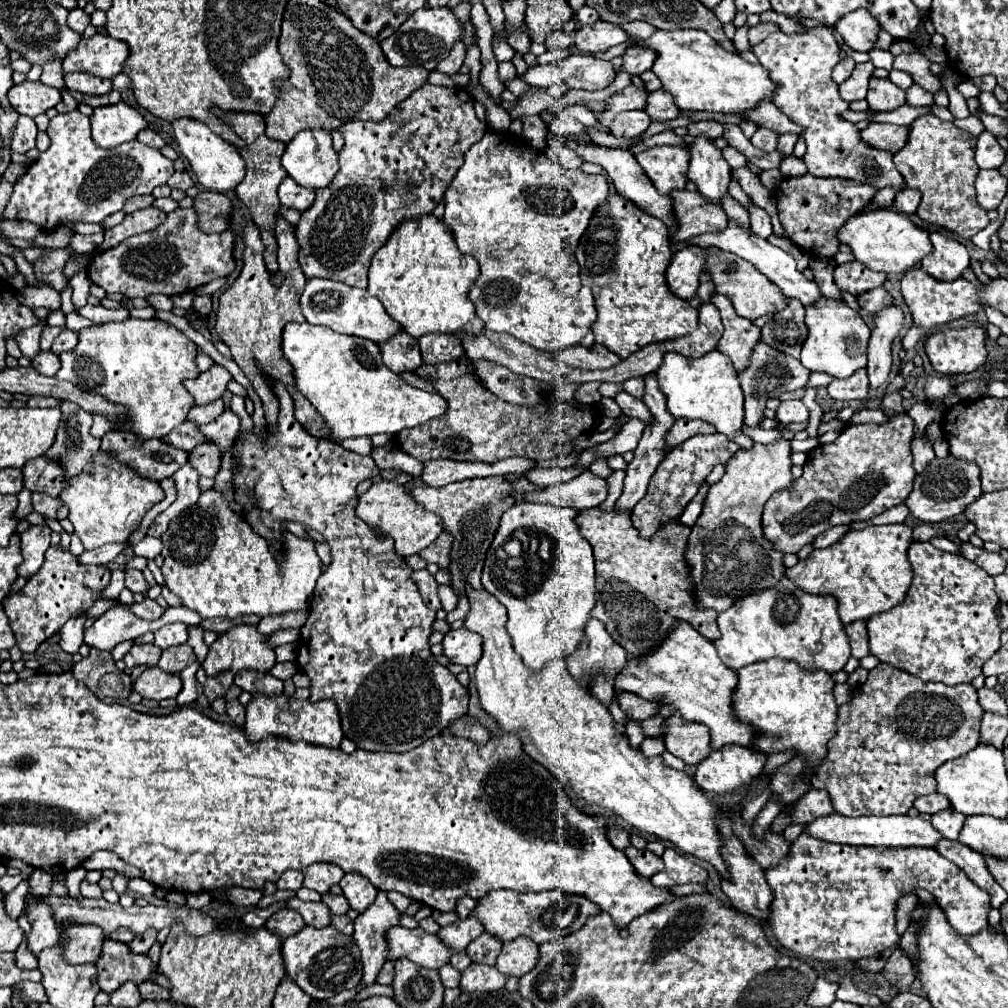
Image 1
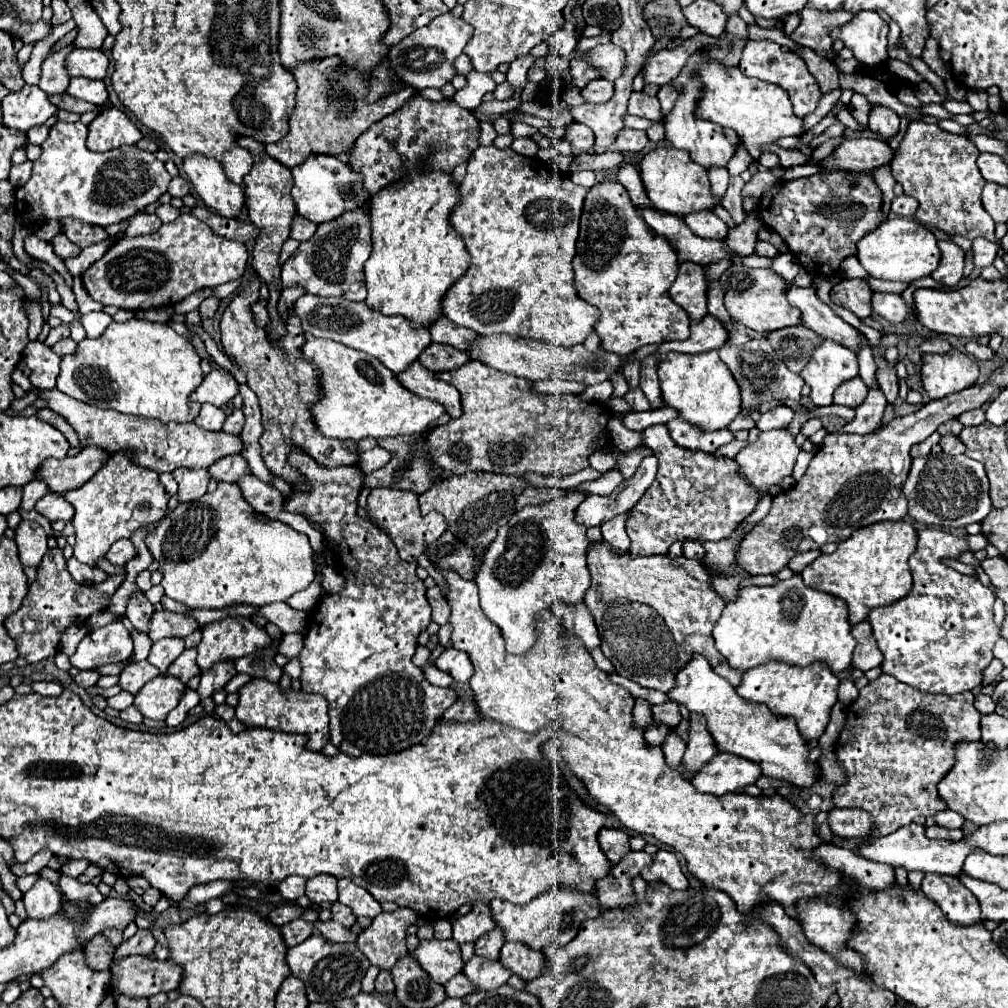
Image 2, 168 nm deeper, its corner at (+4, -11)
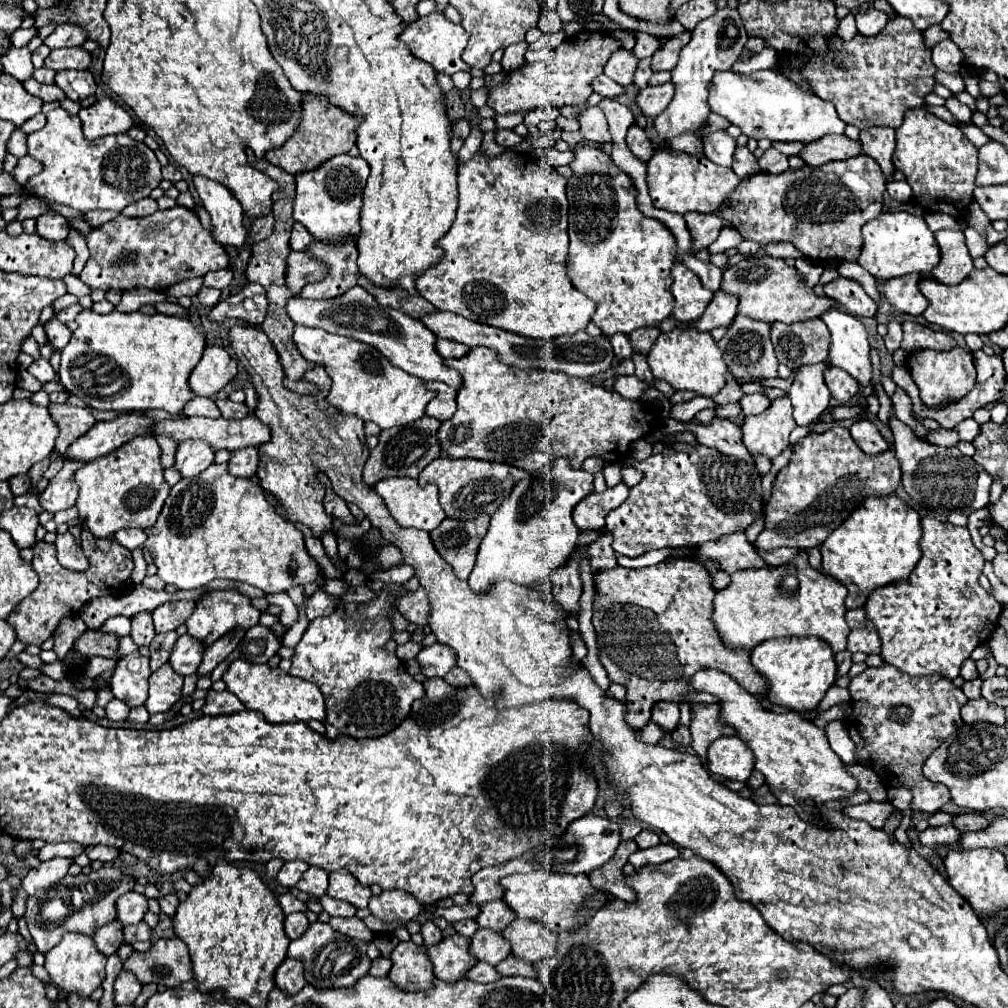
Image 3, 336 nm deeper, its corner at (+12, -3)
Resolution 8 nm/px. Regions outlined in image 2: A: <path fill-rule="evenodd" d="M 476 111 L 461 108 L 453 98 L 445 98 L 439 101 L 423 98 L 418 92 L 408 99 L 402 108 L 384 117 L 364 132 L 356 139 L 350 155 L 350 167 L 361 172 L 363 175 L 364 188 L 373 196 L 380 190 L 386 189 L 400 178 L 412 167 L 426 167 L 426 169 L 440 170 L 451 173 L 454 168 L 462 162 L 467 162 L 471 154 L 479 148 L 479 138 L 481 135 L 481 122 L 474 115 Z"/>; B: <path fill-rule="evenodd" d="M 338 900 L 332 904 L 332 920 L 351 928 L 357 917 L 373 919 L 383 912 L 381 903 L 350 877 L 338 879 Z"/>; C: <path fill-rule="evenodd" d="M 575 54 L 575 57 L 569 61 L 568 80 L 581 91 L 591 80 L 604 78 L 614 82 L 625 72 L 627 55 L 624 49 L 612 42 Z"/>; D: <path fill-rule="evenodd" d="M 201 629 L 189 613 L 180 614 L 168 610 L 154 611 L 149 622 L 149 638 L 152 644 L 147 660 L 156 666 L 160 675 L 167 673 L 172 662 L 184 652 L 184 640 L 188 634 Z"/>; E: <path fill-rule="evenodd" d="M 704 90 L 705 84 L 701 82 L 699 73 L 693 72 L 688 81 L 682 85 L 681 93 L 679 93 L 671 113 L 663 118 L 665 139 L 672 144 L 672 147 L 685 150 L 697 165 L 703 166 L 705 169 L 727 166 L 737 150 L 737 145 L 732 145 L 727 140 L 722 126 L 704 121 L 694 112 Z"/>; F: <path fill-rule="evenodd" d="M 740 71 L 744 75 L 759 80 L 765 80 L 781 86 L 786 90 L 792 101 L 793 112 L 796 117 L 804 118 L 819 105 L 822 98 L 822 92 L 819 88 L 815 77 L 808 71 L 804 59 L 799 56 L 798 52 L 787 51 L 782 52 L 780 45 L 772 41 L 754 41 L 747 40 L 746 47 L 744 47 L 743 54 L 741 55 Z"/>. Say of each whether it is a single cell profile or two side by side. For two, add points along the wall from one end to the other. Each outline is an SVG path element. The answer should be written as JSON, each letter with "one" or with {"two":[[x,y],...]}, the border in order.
{"A":"one","B":{"two":[[337,901],[344,903],[357,916]]},"C":{"two":[[575,57],[586,58],[596,68],[601,77]]},"D":{"two":[[182,639],[176,636],[168,636],[159,638],[154,642]]},"E":"one","F":"one"}

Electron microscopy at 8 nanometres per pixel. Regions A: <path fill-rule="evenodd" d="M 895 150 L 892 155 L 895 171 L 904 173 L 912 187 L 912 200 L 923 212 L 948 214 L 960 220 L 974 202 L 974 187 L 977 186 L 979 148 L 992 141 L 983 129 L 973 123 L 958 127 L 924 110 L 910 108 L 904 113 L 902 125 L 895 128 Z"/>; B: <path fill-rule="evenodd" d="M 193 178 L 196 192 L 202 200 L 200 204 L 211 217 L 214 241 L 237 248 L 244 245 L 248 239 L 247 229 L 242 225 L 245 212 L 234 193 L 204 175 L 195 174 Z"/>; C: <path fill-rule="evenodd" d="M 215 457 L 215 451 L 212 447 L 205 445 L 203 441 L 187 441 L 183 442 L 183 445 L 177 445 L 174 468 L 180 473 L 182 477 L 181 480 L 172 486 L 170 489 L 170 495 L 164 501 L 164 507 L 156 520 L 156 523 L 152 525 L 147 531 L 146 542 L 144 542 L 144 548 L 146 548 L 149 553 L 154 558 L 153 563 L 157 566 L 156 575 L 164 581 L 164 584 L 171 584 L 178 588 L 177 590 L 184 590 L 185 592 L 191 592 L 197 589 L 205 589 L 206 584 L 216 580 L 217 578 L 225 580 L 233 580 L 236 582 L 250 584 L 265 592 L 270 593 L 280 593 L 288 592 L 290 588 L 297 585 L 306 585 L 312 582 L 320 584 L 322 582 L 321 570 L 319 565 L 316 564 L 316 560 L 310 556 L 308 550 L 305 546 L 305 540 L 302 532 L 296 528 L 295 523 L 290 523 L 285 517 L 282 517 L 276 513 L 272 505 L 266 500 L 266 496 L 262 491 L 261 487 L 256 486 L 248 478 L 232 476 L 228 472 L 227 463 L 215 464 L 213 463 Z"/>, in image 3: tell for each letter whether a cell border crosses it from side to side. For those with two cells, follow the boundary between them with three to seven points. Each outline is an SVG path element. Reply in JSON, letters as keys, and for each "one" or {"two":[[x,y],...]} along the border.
{"A":{"two":[[961,127],[961,131],[978,148]]},"B":"one","C":{"two":[[213,463],[194,477],[182,478]]}}

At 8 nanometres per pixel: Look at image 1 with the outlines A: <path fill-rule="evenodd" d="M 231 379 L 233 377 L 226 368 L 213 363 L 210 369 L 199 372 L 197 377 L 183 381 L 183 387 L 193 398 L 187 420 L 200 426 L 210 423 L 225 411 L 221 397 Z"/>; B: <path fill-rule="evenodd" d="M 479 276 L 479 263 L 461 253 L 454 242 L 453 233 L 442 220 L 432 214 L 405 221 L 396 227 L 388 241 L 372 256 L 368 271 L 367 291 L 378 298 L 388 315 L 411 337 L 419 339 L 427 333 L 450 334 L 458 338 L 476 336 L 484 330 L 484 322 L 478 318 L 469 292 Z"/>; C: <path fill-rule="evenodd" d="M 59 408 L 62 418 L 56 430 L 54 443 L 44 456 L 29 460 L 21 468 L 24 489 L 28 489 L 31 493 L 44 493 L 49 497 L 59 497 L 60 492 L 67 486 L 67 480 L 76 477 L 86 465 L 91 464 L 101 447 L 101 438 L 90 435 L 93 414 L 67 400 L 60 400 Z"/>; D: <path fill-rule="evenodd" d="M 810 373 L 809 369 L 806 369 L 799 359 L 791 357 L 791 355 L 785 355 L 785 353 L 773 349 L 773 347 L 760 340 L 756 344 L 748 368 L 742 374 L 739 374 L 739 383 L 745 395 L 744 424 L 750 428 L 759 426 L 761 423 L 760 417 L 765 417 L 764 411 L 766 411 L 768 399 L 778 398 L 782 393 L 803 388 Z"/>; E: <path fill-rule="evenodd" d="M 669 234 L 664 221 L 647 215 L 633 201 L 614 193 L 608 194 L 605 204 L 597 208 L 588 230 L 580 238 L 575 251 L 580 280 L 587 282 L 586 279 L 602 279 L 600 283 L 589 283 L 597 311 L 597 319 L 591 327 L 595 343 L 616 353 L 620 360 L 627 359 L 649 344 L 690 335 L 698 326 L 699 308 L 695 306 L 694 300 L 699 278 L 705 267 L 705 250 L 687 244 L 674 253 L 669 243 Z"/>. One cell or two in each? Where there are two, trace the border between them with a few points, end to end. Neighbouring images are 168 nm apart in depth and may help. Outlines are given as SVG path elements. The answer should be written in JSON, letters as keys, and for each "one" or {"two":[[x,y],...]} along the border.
{"A":{"two":[[220,399],[215,398],[207,403],[193,406]]},"B":"one","C":{"two":[[44,456],[55,459],[62,466],[63,475],[67,479]]},"D":"one","E":{"two":[[673,252],[664,271],[665,283],[677,296],[693,301]]}}

